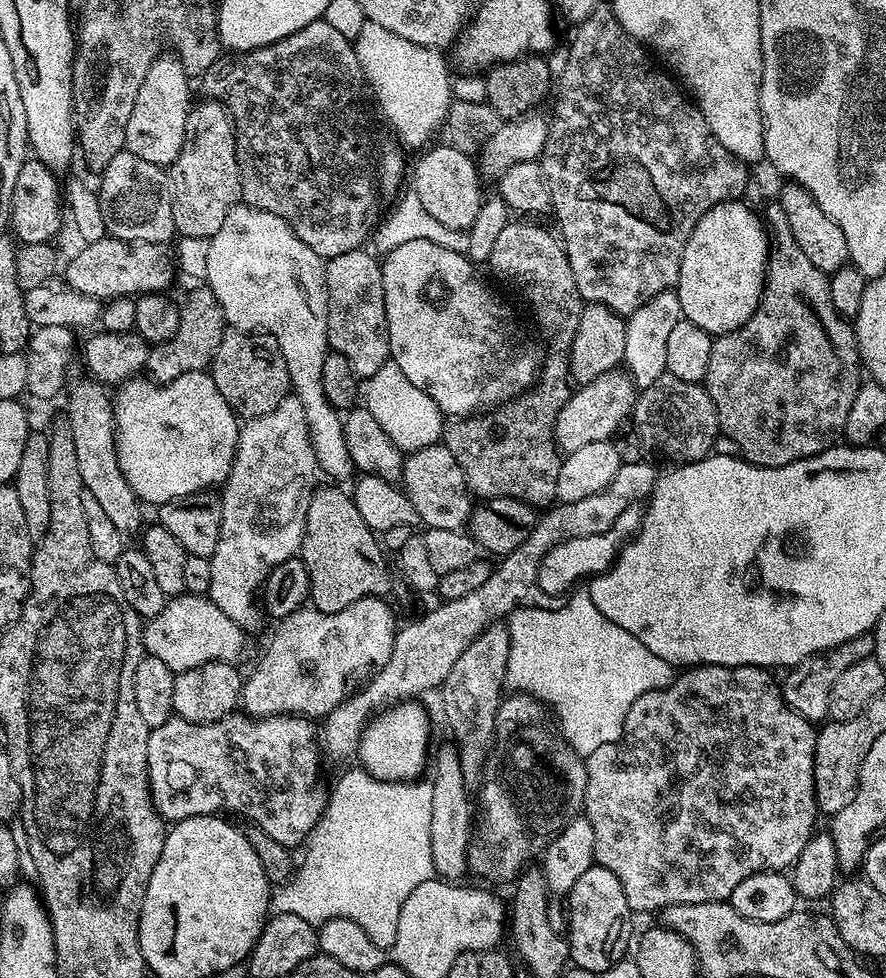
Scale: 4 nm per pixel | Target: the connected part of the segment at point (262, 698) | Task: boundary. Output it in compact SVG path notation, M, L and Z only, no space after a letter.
M367 596L358 598L358 602L346 606L346 610L319 612L305 606L283 617L256 669L249 676L247 673L243 681L243 711L253 718L323 718L332 713L348 699L350 690L357 687L356 680L363 681L373 669L386 666L398 631L398 623L392 617L388 602L378 596Z

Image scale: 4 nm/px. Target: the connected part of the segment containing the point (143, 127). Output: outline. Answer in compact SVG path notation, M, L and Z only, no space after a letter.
M165 54L152 63L150 70L146 70L146 78L142 78L142 86L134 98L130 122L126 122L124 146L127 152L138 154L138 158L146 158L146 162L154 162L161 166L174 163L182 150L188 109L194 103L192 88L188 83L188 71L175 55Z

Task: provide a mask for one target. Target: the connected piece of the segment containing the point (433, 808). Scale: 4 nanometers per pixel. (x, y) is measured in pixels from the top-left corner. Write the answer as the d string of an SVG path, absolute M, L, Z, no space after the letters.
M447 742L440 749L435 749L434 759L430 764L430 783L434 790L434 799L430 805L430 858L432 859L432 871L441 880L449 882L463 881L463 876L468 872L470 865L470 824L472 812L474 816L474 804L468 801L470 786L462 778L462 762L458 758L458 750L455 743Z

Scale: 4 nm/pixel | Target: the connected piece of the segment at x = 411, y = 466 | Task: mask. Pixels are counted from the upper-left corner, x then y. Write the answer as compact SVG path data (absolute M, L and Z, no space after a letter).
M444 443L431 444L417 452L407 453L402 469L403 480L402 491L410 498L414 510L418 510L418 518L424 528L461 530L469 523L474 497L468 490L462 468Z

